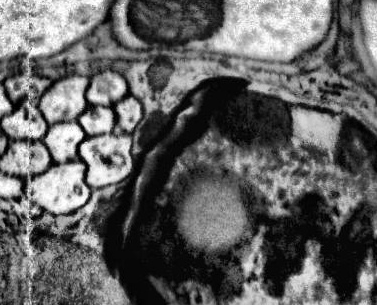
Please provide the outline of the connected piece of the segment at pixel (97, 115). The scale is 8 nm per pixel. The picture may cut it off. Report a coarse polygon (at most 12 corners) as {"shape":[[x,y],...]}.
{"shape":[[88,105],[78,123],[88,137],[114,129],[112,107]]}

